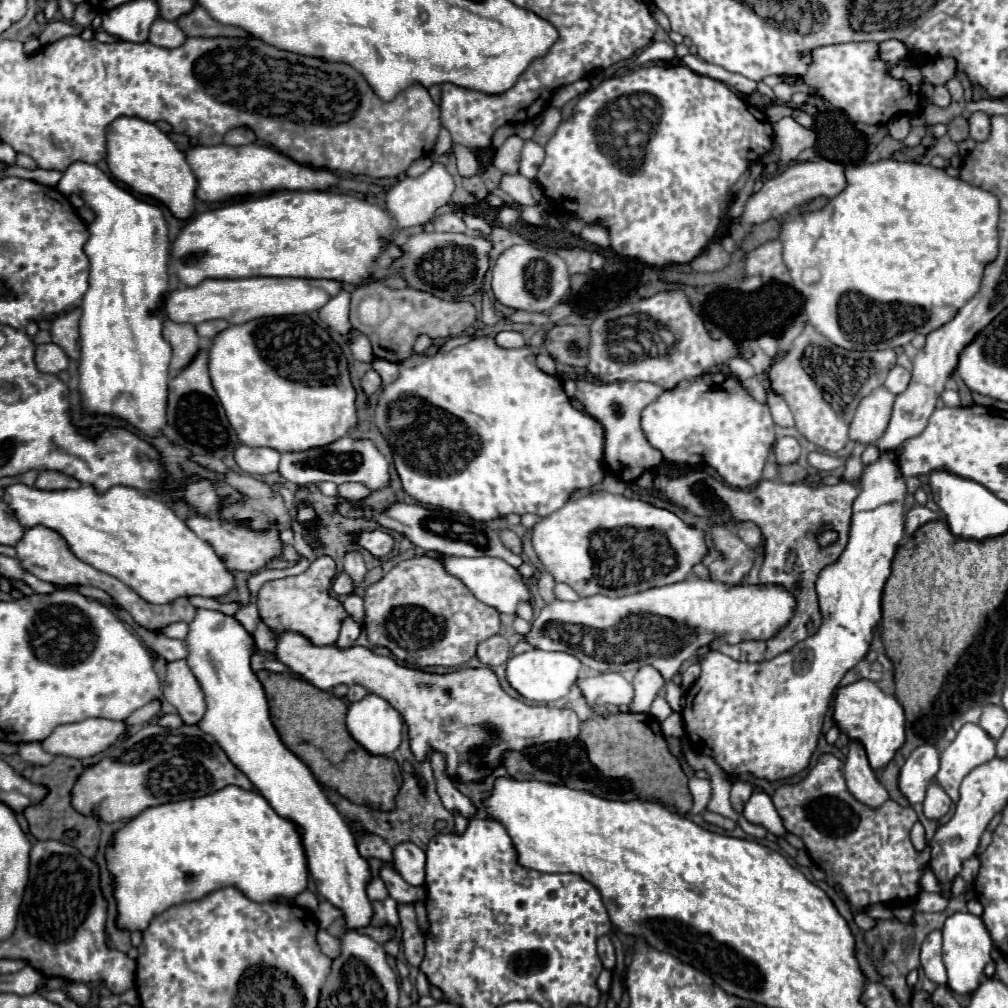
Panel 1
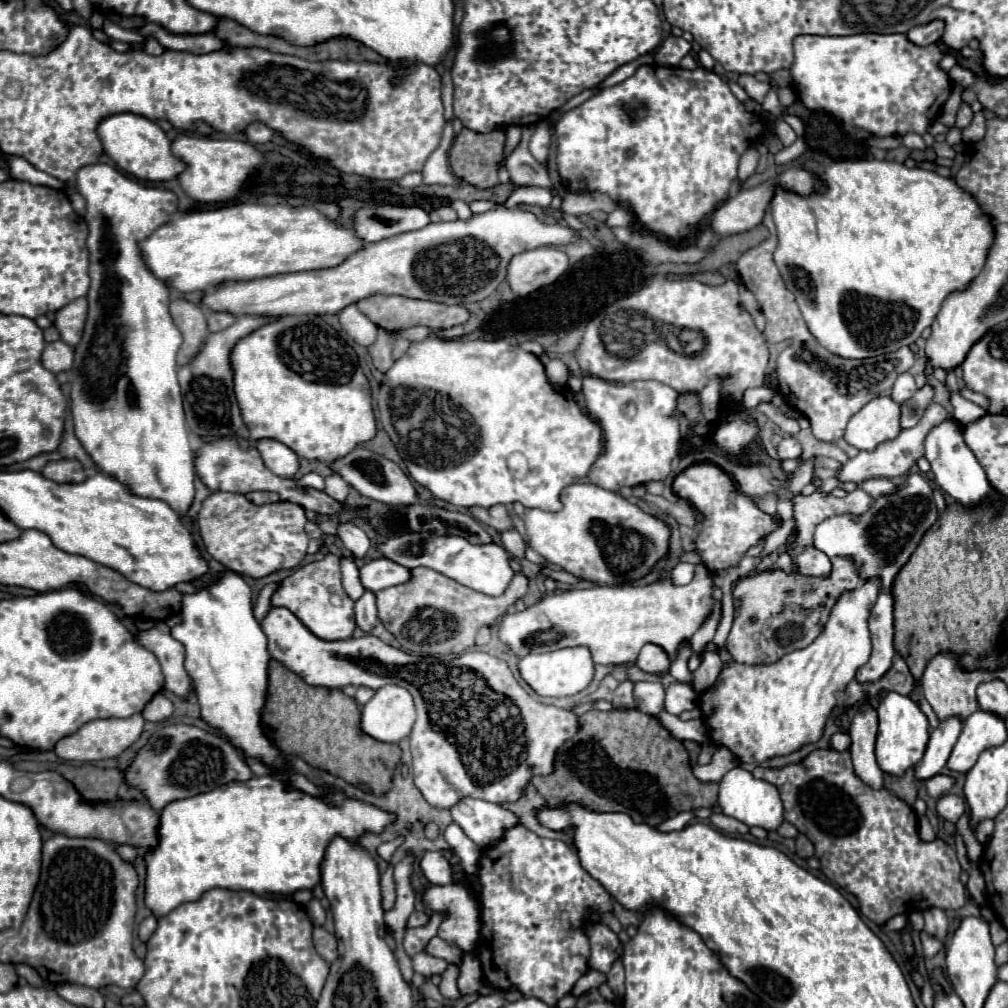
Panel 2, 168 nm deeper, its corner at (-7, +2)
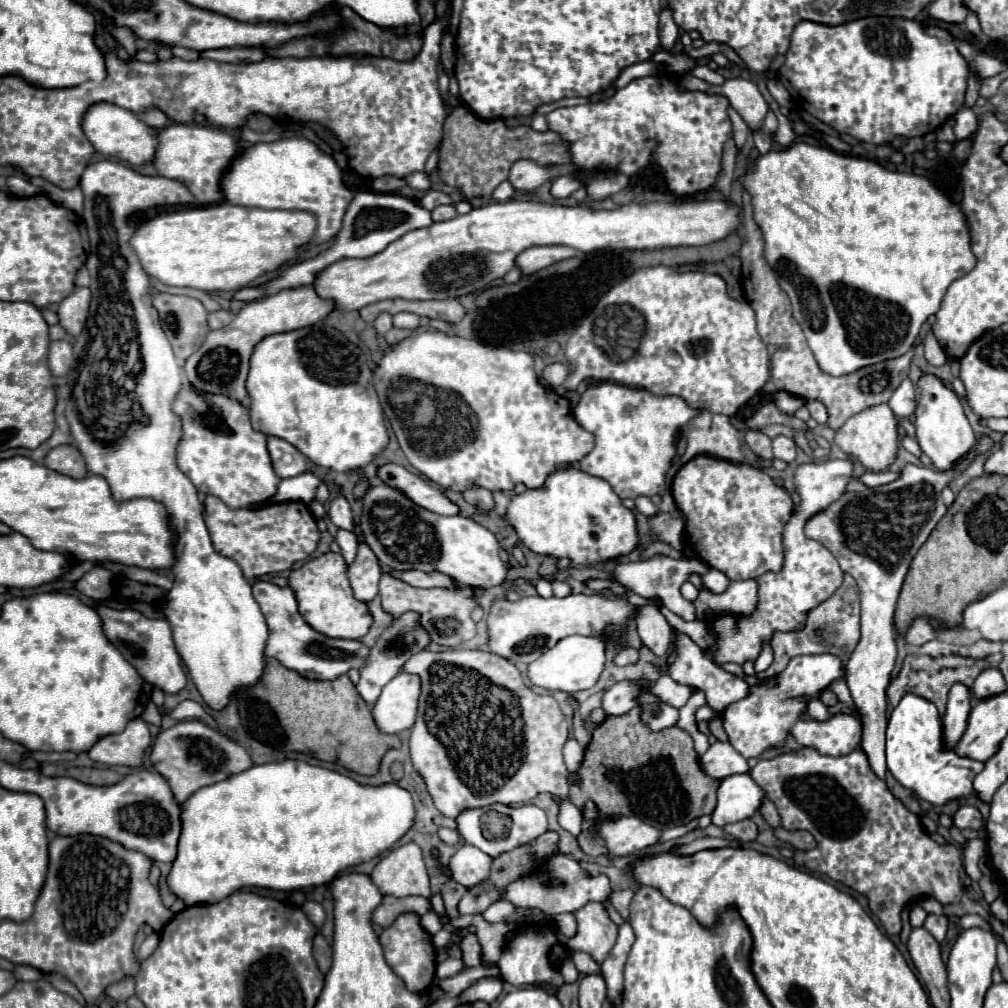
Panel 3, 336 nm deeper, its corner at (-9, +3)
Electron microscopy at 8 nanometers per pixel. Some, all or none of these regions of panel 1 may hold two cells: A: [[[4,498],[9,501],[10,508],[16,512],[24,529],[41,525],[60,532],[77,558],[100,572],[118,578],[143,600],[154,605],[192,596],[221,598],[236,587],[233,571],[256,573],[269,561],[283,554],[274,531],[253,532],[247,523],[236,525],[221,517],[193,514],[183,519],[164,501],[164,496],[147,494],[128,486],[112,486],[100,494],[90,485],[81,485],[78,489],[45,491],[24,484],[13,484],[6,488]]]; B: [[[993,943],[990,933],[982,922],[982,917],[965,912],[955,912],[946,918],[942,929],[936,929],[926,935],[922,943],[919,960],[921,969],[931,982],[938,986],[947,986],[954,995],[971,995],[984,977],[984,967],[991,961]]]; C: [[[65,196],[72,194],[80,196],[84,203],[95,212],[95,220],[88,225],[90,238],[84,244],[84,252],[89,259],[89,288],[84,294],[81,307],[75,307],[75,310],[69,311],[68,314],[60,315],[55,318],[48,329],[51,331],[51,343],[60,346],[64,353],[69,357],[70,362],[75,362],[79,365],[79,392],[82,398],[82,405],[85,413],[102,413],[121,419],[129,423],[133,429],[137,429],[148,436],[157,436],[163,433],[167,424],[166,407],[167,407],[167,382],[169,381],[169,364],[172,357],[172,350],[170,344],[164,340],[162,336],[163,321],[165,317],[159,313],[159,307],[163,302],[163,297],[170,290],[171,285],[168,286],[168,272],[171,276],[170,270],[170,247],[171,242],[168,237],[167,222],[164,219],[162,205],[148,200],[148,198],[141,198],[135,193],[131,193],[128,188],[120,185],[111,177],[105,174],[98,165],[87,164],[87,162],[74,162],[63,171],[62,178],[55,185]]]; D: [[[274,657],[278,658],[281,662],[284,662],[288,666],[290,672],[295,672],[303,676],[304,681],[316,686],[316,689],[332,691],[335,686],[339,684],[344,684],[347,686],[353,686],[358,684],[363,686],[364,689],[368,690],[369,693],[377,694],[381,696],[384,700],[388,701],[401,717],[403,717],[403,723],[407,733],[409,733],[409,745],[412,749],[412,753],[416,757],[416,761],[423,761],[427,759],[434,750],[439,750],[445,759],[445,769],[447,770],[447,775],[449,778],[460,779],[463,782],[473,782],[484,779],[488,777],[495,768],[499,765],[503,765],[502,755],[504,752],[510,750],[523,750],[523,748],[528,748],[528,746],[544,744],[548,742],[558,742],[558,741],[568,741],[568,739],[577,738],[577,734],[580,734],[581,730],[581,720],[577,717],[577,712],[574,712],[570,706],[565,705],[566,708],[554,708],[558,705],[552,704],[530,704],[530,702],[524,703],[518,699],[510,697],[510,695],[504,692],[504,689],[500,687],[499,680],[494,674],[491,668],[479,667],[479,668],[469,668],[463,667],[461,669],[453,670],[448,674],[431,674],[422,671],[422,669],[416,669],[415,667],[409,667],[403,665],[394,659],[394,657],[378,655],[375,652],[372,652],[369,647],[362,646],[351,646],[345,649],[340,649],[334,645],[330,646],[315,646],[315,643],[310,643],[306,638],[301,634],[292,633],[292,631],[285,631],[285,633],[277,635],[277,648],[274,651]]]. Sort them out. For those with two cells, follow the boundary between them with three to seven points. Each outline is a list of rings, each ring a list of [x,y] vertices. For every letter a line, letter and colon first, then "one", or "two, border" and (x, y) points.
A: two, border (185, 519), (185, 523), (213, 549), (223, 563), (232, 571)
B: two, border (941, 929), (942, 961), (946, 970), (947, 985)
C: two, border (81, 307), (78, 323), (78, 363)
D: one

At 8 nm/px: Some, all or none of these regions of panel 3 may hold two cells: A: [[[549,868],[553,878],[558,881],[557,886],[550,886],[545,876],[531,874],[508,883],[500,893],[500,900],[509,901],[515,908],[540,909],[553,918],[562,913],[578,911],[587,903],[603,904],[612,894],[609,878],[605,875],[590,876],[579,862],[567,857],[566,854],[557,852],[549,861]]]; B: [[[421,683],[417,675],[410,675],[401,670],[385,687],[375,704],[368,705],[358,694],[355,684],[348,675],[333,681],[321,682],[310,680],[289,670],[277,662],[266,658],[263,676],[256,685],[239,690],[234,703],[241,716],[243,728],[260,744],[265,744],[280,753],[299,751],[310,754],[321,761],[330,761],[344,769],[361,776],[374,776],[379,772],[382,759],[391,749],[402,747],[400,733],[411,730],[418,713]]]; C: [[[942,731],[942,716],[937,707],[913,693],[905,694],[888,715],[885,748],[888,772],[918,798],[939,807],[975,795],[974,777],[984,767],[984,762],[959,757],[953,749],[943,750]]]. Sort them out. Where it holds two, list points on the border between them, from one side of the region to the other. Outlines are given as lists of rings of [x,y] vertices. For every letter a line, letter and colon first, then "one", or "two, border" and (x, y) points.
A: one
B: two, border (371, 706), (369, 709), (374, 724), (385, 733), (398, 735)
C: one

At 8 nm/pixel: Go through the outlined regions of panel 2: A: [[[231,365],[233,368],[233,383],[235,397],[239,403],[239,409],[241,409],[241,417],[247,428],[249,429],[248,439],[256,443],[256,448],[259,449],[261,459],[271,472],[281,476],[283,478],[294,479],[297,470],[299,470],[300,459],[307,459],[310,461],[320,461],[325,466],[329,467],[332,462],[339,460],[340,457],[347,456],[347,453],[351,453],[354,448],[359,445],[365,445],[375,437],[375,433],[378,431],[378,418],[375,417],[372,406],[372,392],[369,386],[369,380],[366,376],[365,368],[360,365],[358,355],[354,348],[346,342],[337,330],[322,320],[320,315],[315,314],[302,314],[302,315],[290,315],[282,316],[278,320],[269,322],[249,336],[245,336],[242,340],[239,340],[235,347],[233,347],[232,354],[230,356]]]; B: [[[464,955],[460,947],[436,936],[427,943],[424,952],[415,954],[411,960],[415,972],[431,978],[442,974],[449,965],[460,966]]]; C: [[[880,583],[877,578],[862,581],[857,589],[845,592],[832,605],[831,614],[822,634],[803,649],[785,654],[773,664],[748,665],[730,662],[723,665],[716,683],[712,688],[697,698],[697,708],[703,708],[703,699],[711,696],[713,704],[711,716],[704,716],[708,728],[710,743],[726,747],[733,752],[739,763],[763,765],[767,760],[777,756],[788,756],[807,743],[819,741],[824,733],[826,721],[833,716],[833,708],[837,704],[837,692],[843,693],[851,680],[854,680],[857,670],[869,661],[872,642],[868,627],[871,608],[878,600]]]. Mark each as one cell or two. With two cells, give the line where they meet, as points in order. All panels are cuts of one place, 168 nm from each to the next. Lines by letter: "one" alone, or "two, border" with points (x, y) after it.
A: two, border (255, 442), (263, 437), (277, 439), (287, 445), (300, 458)
B: two, border (423, 952), (441, 958), (448, 965)
C: one

